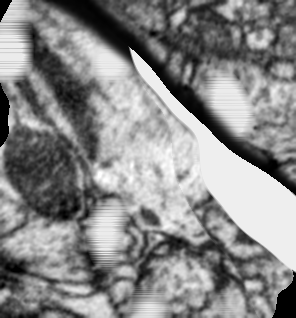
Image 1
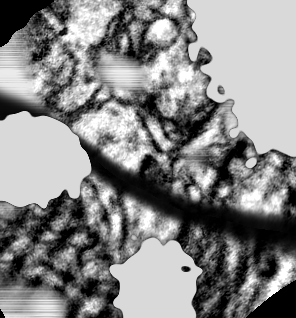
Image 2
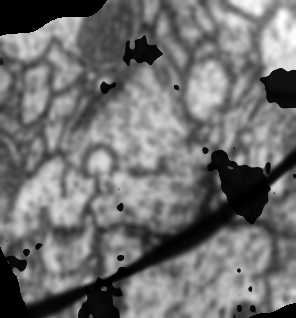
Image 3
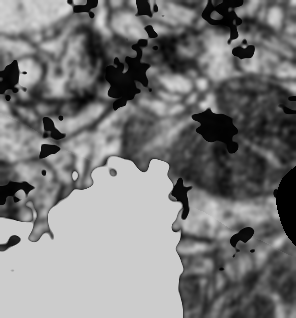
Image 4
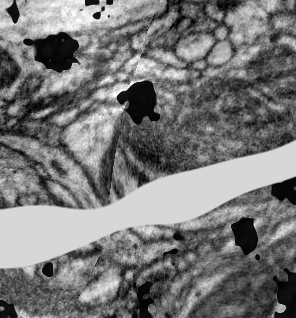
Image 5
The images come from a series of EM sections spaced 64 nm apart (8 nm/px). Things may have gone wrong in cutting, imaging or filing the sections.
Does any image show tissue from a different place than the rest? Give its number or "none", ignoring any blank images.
3

